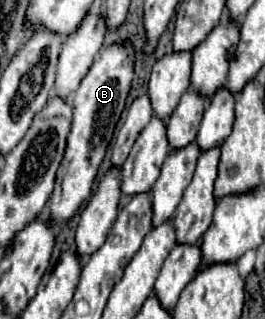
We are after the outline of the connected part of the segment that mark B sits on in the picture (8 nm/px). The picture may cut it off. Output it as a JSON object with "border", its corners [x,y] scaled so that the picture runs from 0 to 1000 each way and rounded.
{"border":[[[483,122],[438,129],[408,147],[392,147],[309,260],[294,266],[294,285],[272,298],[272,335],[279,335],[279,386],[264,411],[264,436],[249,448],[249,480],[226,511],[204,605],[181,636],[189,687],[196,699],[257,693],[294,649],[340,618],[355,555],[370,542],[370,524],[392,498],[400,461],[423,436],[430,398],[460,361],[460,342],[475,329],[475,304],[498,279],[506,254],[506,216],[513,216],[513,166]]]}

